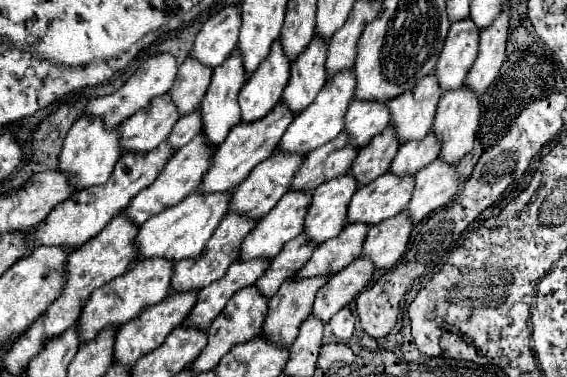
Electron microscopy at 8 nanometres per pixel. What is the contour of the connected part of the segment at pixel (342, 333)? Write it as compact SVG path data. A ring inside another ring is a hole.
M343 307L331 321L329 321L331 329L333 329L333 335L341 341L349 341L351 335L353 335L353 329L355 329L355 317L351 313L349 307Z

